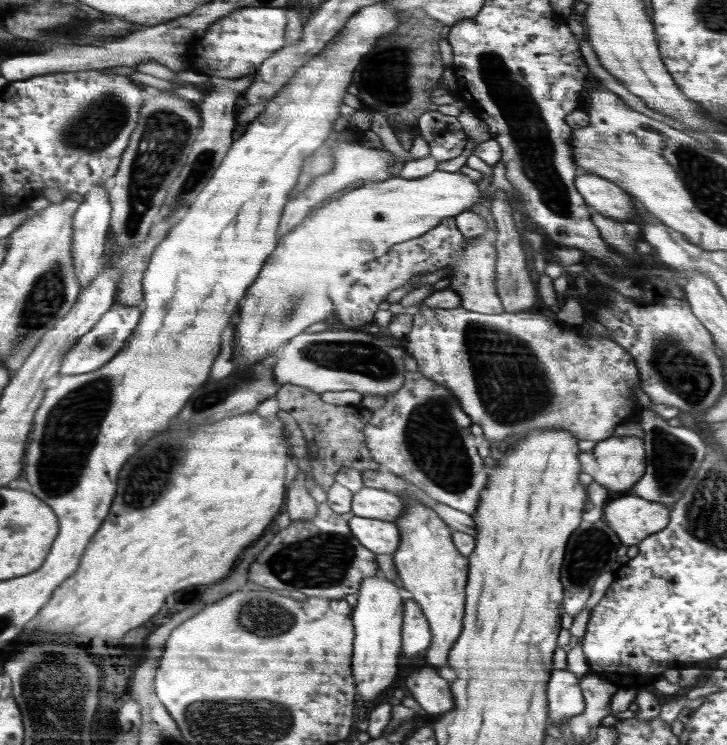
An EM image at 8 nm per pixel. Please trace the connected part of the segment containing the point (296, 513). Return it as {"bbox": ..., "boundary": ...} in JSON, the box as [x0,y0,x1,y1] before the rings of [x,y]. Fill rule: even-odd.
{"bbox":[286,474,317,522],"boundary":[[[298,474],[294,484],[286,492],[286,512],[290,514],[291,522],[311,519],[317,513],[317,502],[306,489],[306,474]],[[298,480],[298,482],[296,482]]]}

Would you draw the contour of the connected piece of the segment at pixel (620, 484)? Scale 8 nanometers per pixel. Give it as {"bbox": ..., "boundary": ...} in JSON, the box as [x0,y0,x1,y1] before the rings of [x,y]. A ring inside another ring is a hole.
{"bbox":[580,436,645,492],"boundary":[[[634,436],[610,437],[596,443],[590,452],[580,452],[582,472],[590,474],[594,482],[606,486],[612,492],[632,491],[638,478],[644,476],[645,448],[643,438]]]}

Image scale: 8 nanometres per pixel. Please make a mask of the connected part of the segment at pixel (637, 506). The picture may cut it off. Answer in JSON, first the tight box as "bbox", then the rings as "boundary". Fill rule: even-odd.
{"bbox":[604,496,670,547],"boundary":[[[622,496],[606,504],[604,516],[612,530],[615,530],[621,544],[629,547],[666,527],[670,508],[638,496]]]}

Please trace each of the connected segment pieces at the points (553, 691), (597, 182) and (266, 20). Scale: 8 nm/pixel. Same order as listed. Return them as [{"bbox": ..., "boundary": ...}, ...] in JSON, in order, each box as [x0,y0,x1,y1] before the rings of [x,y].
[{"bbox":[546,669,585,727],"boundary":[[[553,669],[551,672],[548,687],[546,688],[546,698],[548,698],[549,724],[551,720],[558,722],[558,727],[562,720],[569,720],[571,716],[579,715],[585,709],[585,702],[579,683],[578,675],[568,669]]]},{"bbox":[575,169,636,222],"boundary":[[[578,169],[575,187],[592,211],[616,221],[636,222],[631,196],[613,182]]]},{"bbox":[188,6,287,79],"boundary":[[[246,6],[242,10],[236,10],[224,16],[222,20],[218,20],[214,26],[210,26],[202,36],[202,40],[194,44],[194,48],[190,50],[192,56],[188,56],[190,66],[210,78],[238,79],[257,75],[260,65],[285,45],[287,22],[286,7]]]}]

